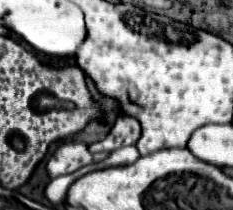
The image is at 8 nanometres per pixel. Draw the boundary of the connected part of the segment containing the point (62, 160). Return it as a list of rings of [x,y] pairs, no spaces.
[[[67,141],[55,149],[47,161],[47,175],[59,177],[81,169],[83,165],[93,163],[93,155],[87,151],[87,145],[81,141]]]

